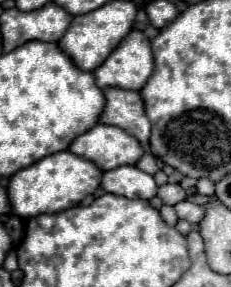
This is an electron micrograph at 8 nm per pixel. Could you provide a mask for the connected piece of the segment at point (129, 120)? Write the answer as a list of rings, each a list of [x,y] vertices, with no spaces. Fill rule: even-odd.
[[[107,87],[103,91],[107,97],[107,105],[103,109],[101,121],[107,125],[117,125],[135,135],[141,143],[147,143],[151,137],[151,121],[145,115],[141,93],[115,87]]]

